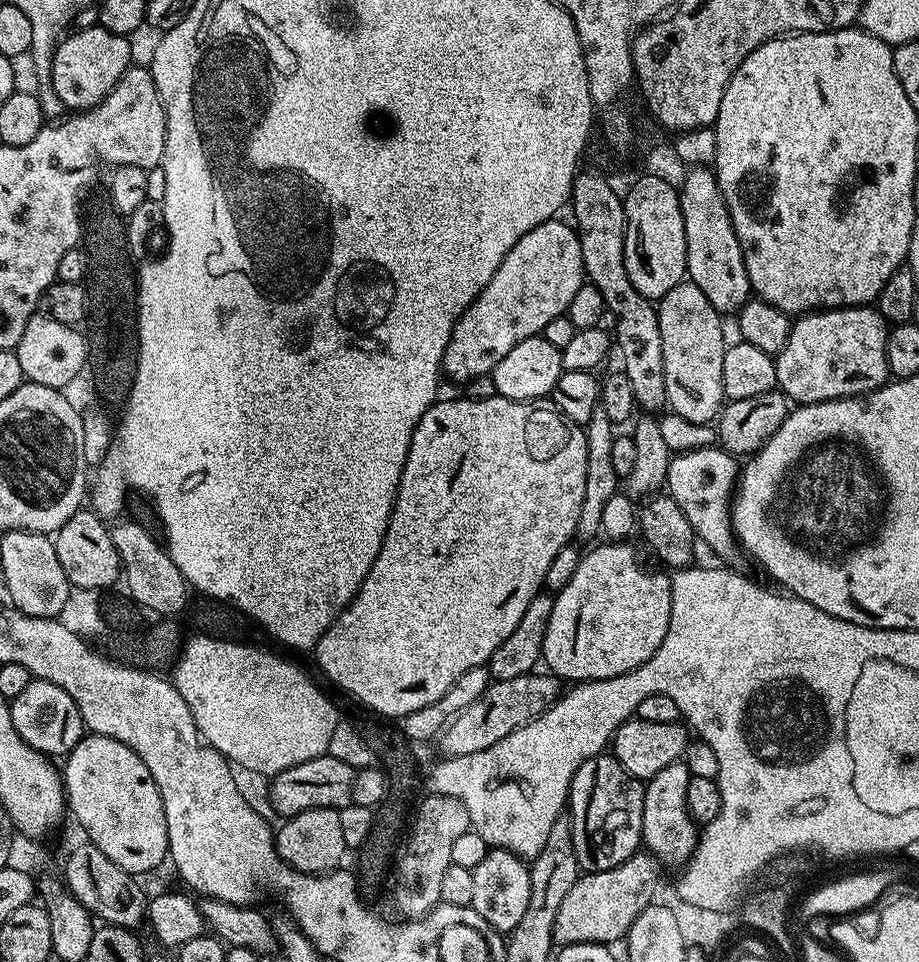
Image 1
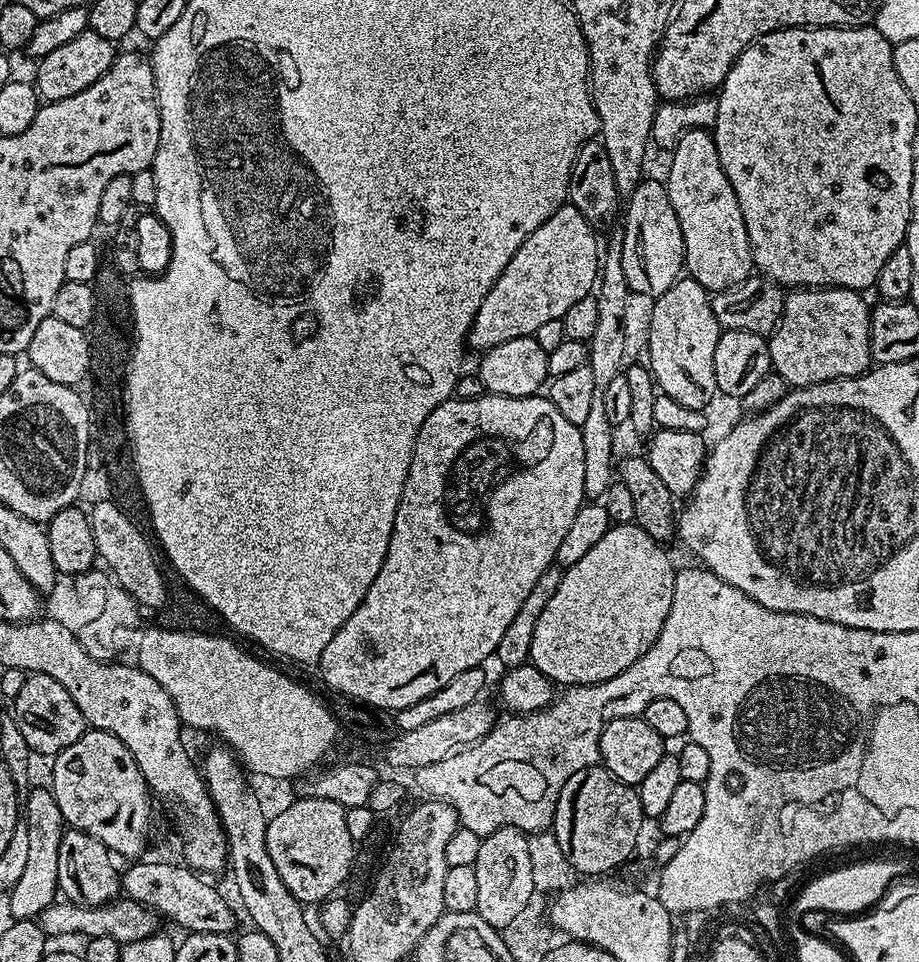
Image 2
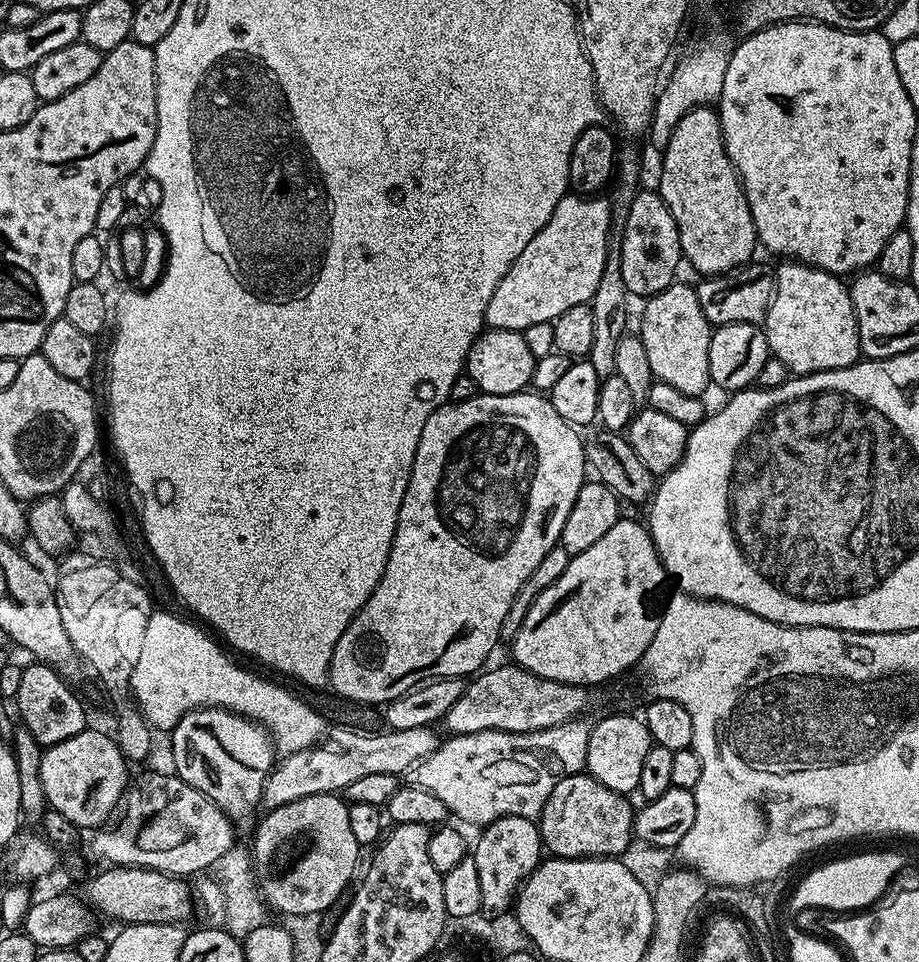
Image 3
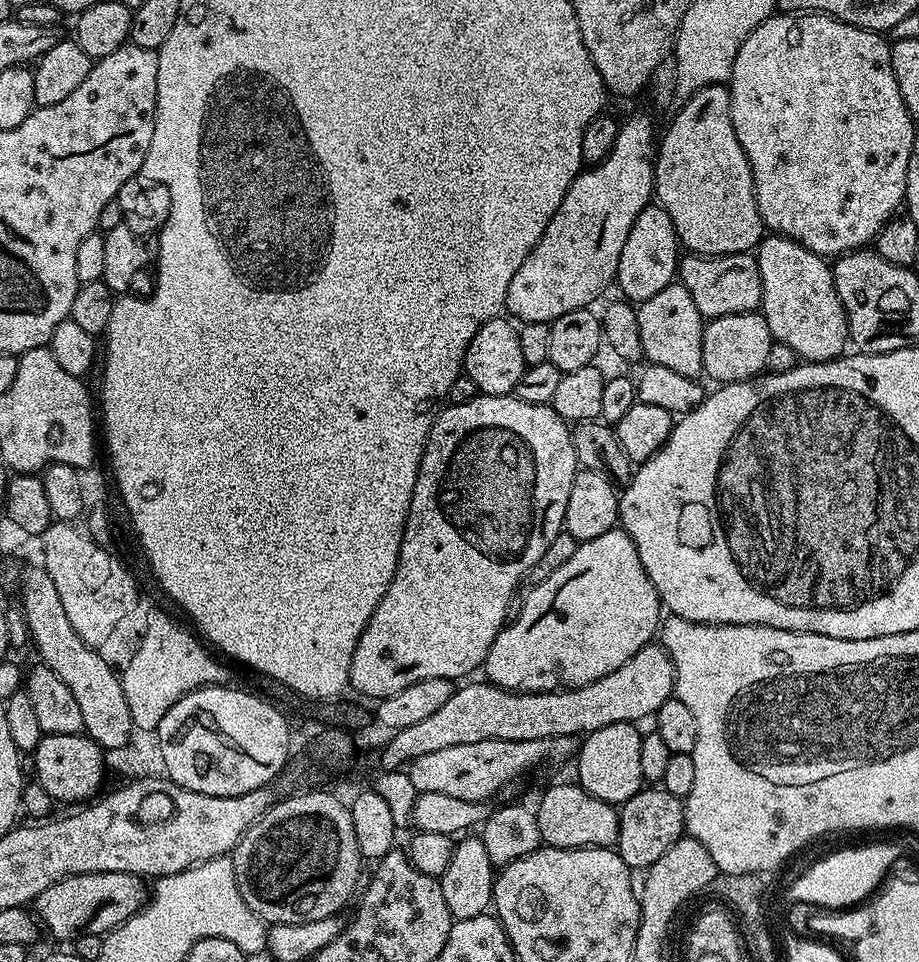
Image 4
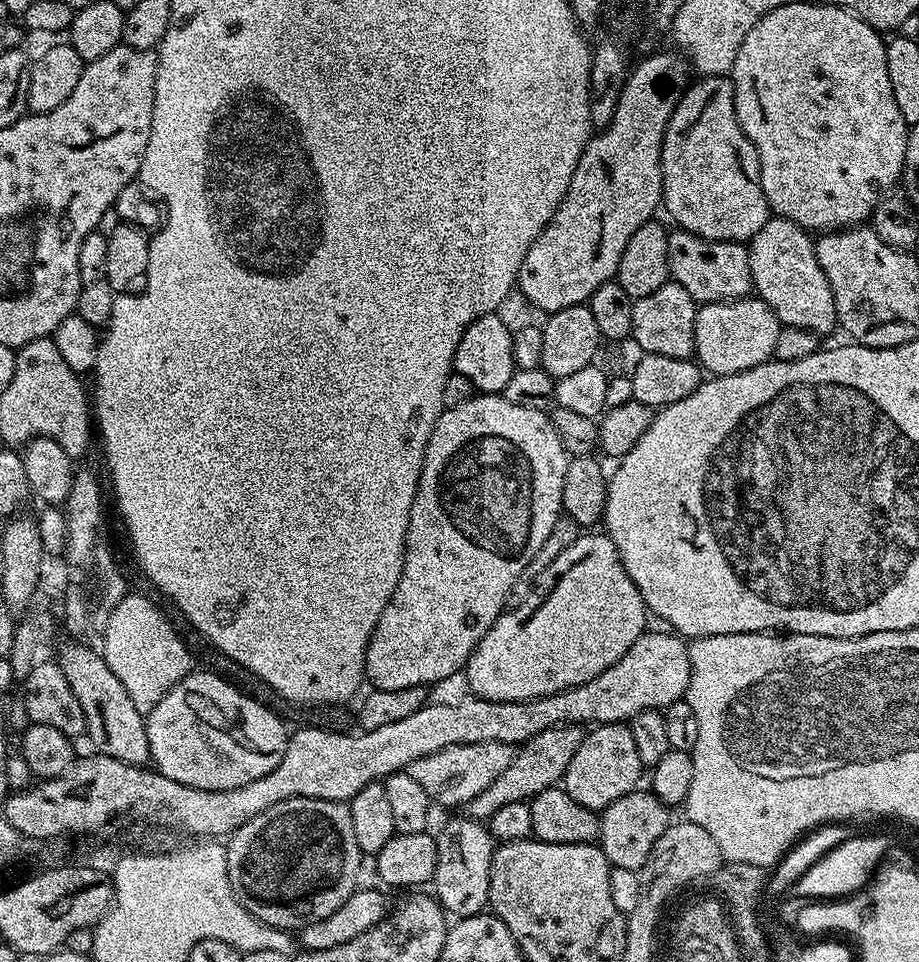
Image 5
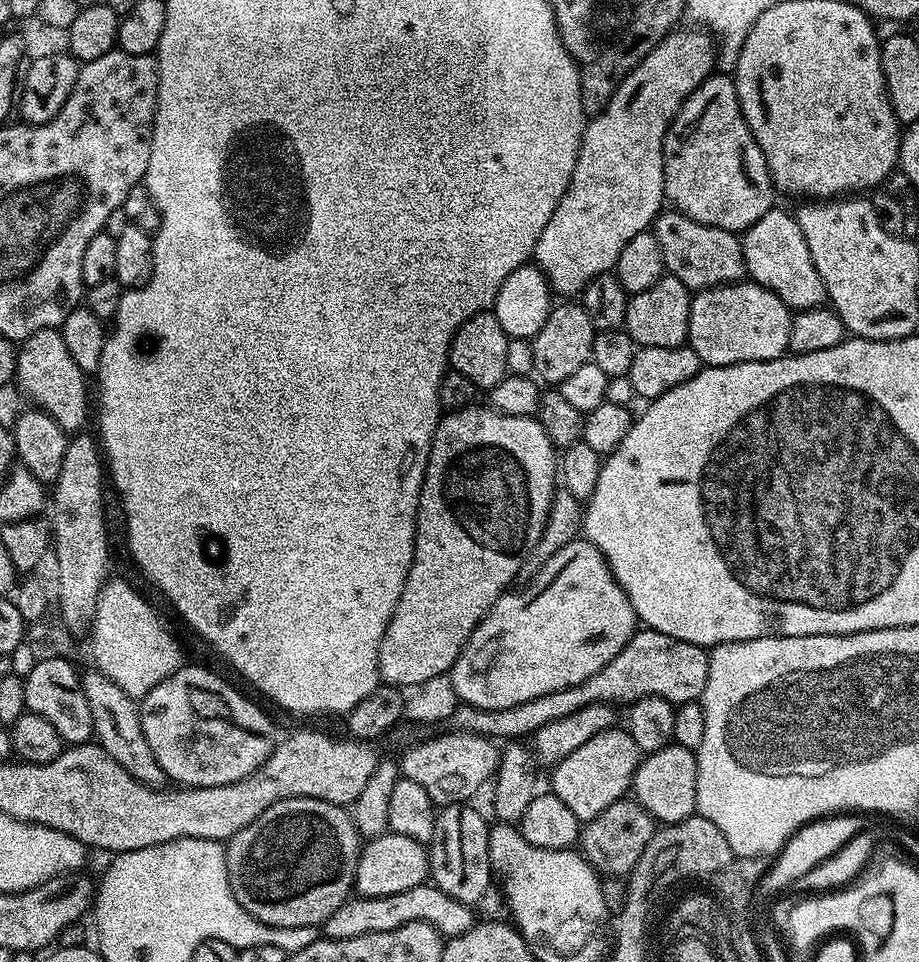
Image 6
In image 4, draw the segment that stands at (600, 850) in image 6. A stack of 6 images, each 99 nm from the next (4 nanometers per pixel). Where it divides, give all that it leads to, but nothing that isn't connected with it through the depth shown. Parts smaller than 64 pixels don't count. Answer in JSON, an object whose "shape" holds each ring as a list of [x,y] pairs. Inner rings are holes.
{"shape":[[[644,786],[635,792],[625,804],[619,805],[620,825],[618,838],[614,845],[620,853],[622,862],[626,862],[629,870],[647,870],[670,846],[685,835],[684,800],[670,794],[662,786]]]}

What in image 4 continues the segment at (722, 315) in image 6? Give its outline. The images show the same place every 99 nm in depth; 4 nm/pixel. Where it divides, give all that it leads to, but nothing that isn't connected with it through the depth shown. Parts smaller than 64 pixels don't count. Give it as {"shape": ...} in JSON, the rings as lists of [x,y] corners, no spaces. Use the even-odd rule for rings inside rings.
{"shape":[[[759,311],[726,314],[722,318],[708,320],[702,338],[703,375],[712,380],[720,380],[716,382],[721,385],[753,379],[765,371],[766,354],[770,354],[772,343],[774,341],[770,330]]]}

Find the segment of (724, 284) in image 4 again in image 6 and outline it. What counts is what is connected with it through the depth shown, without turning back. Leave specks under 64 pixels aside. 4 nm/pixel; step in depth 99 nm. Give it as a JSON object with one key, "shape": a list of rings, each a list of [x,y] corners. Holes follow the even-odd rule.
{"shape":[[[664,210],[654,221],[654,235],[658,250],[662,250],[665,273],[678,278],[678,282],[682,282],[682,286],[693,293],[701,292],[703,288],[717,288],[720,284],[734,284],[745,279],[744,246],[737,233],[694,222],[694,218],[684,212]]]}

